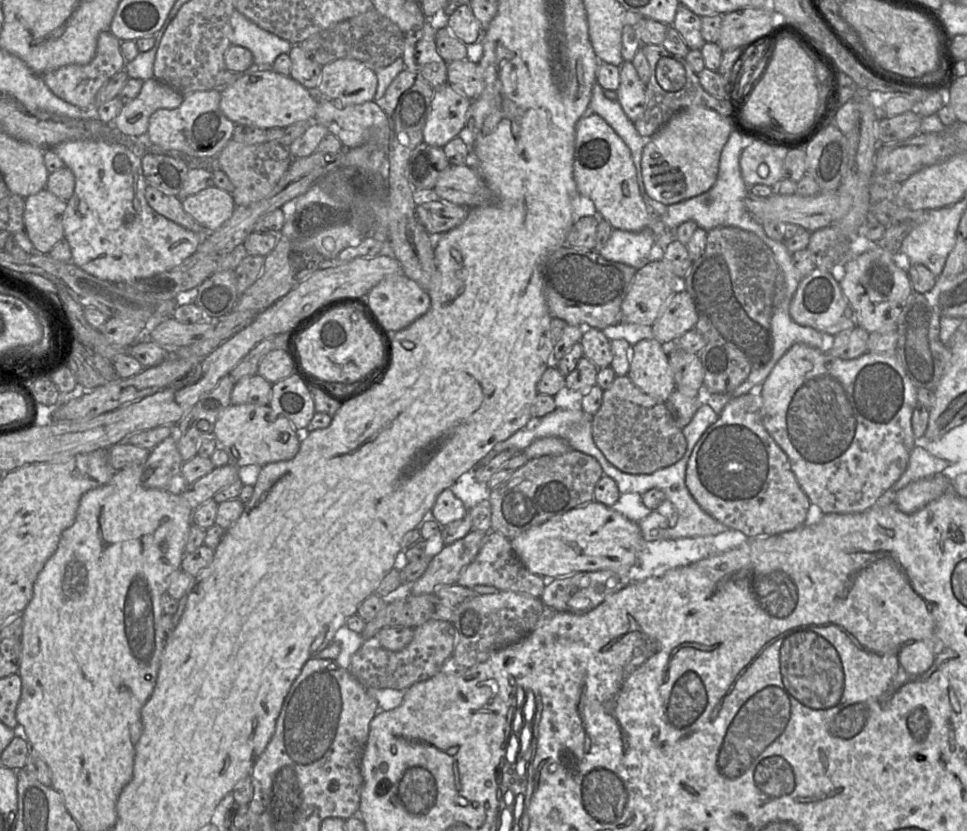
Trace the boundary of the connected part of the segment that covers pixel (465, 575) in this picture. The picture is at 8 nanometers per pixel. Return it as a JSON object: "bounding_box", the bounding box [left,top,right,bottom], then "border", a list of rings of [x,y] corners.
{"bounding_box":[457,532,545,599],"border":[[[489,532],[476,558],[463,569],[457,584],[472,589],[475,586],[493,586],[499,591],[510,591],[540,599],[545,588],[542,577],[532,574],[515,555],[510,540]]]}

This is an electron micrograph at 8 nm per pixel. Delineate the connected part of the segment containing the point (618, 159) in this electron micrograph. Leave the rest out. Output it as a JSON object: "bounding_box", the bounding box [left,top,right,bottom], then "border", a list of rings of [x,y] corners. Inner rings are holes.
{"bounding_box":[573,110,652,232],"border":[[[588,110],[576,126],[573,174],[579,196],[588,197],[613,229],[637,232],[650,226],[652,215],[640,193],[631,151],[614,129]]]}

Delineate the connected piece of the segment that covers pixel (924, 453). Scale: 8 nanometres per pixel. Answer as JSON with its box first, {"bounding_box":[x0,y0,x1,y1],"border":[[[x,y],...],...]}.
{"bounding_box":[890,445,951,492],"border":[[[915,445],[911,451],[908,466],[901,477],[890,487],[890,490],[898,492],[909,483],[941,473],[951,463],[937,458],[924,448]]]}

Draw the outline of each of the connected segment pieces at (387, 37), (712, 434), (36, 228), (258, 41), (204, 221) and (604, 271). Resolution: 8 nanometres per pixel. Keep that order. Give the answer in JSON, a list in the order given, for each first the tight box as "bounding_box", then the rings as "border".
[{"bounding_box":[298,8,404,69],"border":[[[371,8],[365,13],[330,25],[298,45],[309,58],[321,66],[337,59],[350,58],[379,69],[392,64],[403,55],[404,35],[395,23]]]},{"bounding_box":[685,389,811,537],"border":[[[751,389],[750,393],[732,399],[724,407],[715,423],[710,425],[703,433],[695,445],[689,459],[686,469],[685,483],[691,496],[706,513],[725,525],[729,530],[742,532],[747,537],[770,537],[780,533],[793,531],[804,525],[811,505],[808,496],[803,492],[796,480],[794,473],[792,472],[789,458],[774,441],[774,439],[762,424],[760,417],[760,400],[759,397],[757,398],[756,396],[756,389]]]},{"bounding_box":[24,188,66,254],"border":[[[45,188],[25,198],[24,230],[37,253],[48,254],[64,237],[66,203]]]},{"bounding_box":[228,8,292,66],"border":[[[235,8],[229,21],[228,39],[230,45],[243,46],[251,51],[254,66],[272,66],[278,55],[289,53],[292,47],[289,41],[261,28]]]},{"bounding_box":[181,186,235,232],"border":[[[216,186],[207,187],[181,201],[184,211],[206,232],[214,232],[230,219],[235,202],[232,194]]]},{"bounding_box":[542,244,637,328],"border":[[[568,244],[550,253],[542,261],[543,293],[553,318],[559,318],[569,325],[604,328],[622,322],[622,303],[630,289],[637,269],[624,263],[606,260],[594,249],[579,249]]]}]

